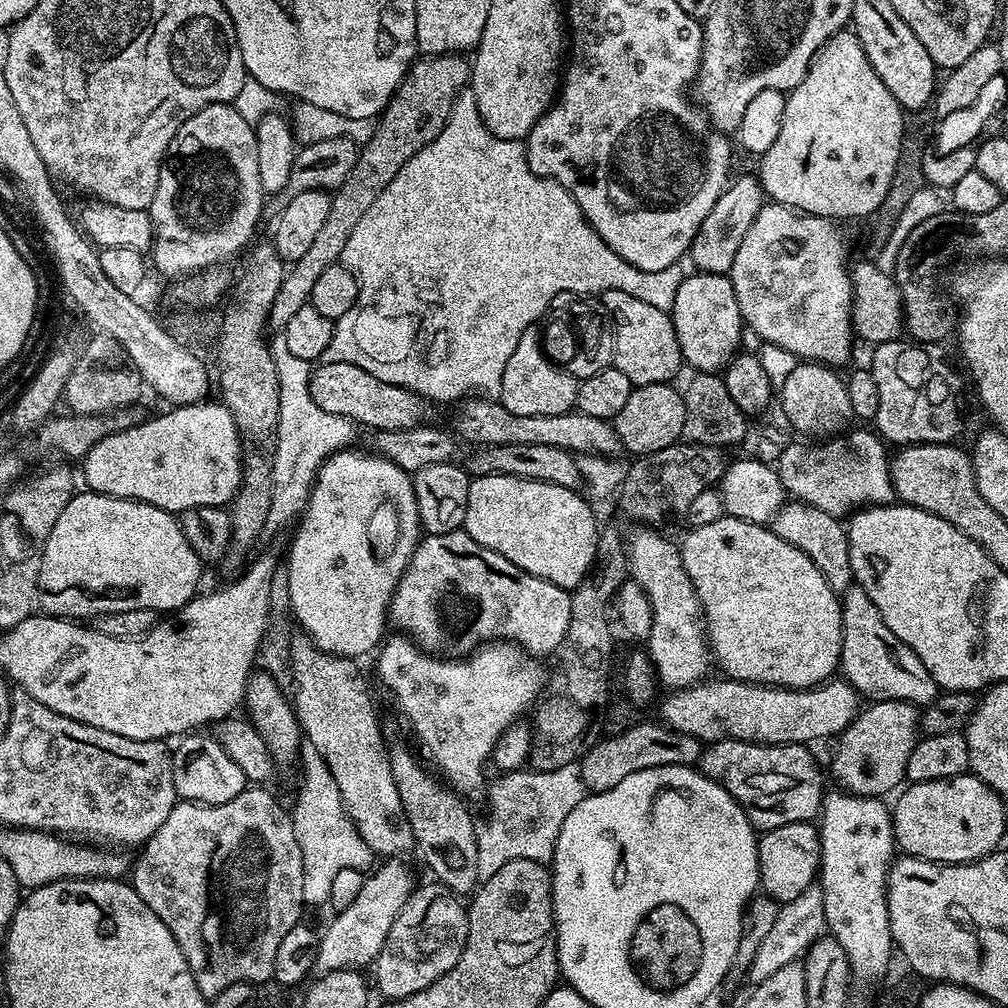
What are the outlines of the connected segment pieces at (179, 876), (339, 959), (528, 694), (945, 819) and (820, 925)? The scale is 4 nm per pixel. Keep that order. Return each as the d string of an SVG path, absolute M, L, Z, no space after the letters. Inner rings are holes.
M248 786L245 787L242 794L238 794L238 798L230 798L230 802L222 802L221 804L196 804L193 800L176 803L170 810L170 818L166 818L166 822L162 822L162 826L158 826L156 833L144 842L136 865L133 868L131 865L130 868L130 876L132 872L130 883L133 890L138 894L138 898L142 898L142 902L146 902L146 906L150 906L150 910L154 910L154 914L158 914L158 918L162 918L166 930L170 930L170 934L174 934L174 938L194 974L194 982L200 993L206 998L218 996L236 984L260 986L263 980L271 981L274 970L274 953L278 950L282 937L294 925L301 923L303 916L300 915L306 911L302 894L302 848L298 846L298 840L295 838L289 809L287 807L284 809L267 792L268 790L264 786Z
M390 858L374 874L364 879L360 893L350 905L333 918L327 930L323 931L320 940L316 968L319 971L336 971L345 968L352 970L371 965L385 944L394 918L401 912L414 887L409 870L401 859Z
M392 635L379 645L380 657L376 660L376 676L380 679L381 686L392 695L397 710L404 715L404 720L416 739L415 747L419 755L439 773L443 783L451 791L464 798L476 796L479 792L481 795L486 788L484 763L489 763L498 738L509 726L523 717L520 715L528 707L529 711L537 703L545 687L546 672L544 676L543 670L540 669L541 661L531 654L526 654L519 644L511 642L489 642L477 648L467 658L429 656L407 636Z
M965 774L945 780L912 782L896 798L896 805L893 803L890 808L892 832L896 836L897 849L905 856L917 856L939 864L973 864L975 860L981 860L1001 847L1006 806L1000 801L999 794L977 776Z
M813 882L809 888L802 890L802 894L798 894L798 898L780 905L778 918L774 918L774 926L770 926L766 938L762 938L762 943L746 969L749 985L755 986L766 982L766 978L770 978L770 974L775 974L777 970L782 970L782 966L797 963L809 946L825 935L825 932L824 895L819 883Z

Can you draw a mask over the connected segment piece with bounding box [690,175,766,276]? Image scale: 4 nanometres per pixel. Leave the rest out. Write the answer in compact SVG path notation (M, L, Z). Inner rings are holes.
M755 175L740 176L731 181L724 193L714 202L710 214L702 218L702 226L698 226L698 234L694 234L694 242L690 249L692 268L698 272L709 272L719 276L728 276L734 266L734 257L738 255L738 246L742 246L742 238L746 238L746 230L754 222L766 203L764 187Z

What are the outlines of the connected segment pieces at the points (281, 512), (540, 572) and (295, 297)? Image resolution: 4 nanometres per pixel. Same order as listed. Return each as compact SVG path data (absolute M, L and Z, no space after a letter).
M273 339L270 347L276 359L279 382L279 414L274 433L276 446L272 448L270 512L267 515L268 524L275 526L294 520L303 511L318 469L329 456L349 445L347 443L353 438L356 426L344 415L322 411L314 402L308 389L309 361L294 358L283 339Z
M478 476L468 481L463 531L474 542L502 554L514 566L559 588L573 589L584 581L596 562L596 546L601 529L596 529L593 505L577 489L554 486L550 482L523 480L517 476Z
M459 53L423 57L409 68L403 82L396 88L390 102L377 119L369 139L363 143L349 177L333 191L330 211L326 214L325 223L318 230L317 237L306 253L302 254L302 258L293 261L291 268L285 273L268 314L267 329L271 333L283 333L285 326L294 318L295 311L309 303L319 275L340 260L350 231L358 224L362 215L370 210L370 206L393 180L401 166L444 128L452 112L453 102L460 91L467 87L470 77L471 63Z

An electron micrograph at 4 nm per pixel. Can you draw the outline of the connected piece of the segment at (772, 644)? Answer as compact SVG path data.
M725 514L718 522L710 522L710 526L698 526L689 531L689 536L685 538L684 544L679 545L680 557L686 566L686 574L690 574L690 582L696 591L696 597L700 600L700 610L702 619L706 625L706 639L710 649L711 659L721 668L725 677L734 680L743 680L749 684L767 684L774 688L815 688L818 684L823 684L825 680L833 679L837 675L840 666L840 655L842 654L842 610L840 609L842 600L830 582L806 558L802 550L790 546L778 534L772 532L771 527L763 524L751 524L745 520L739 520L733 516Z

